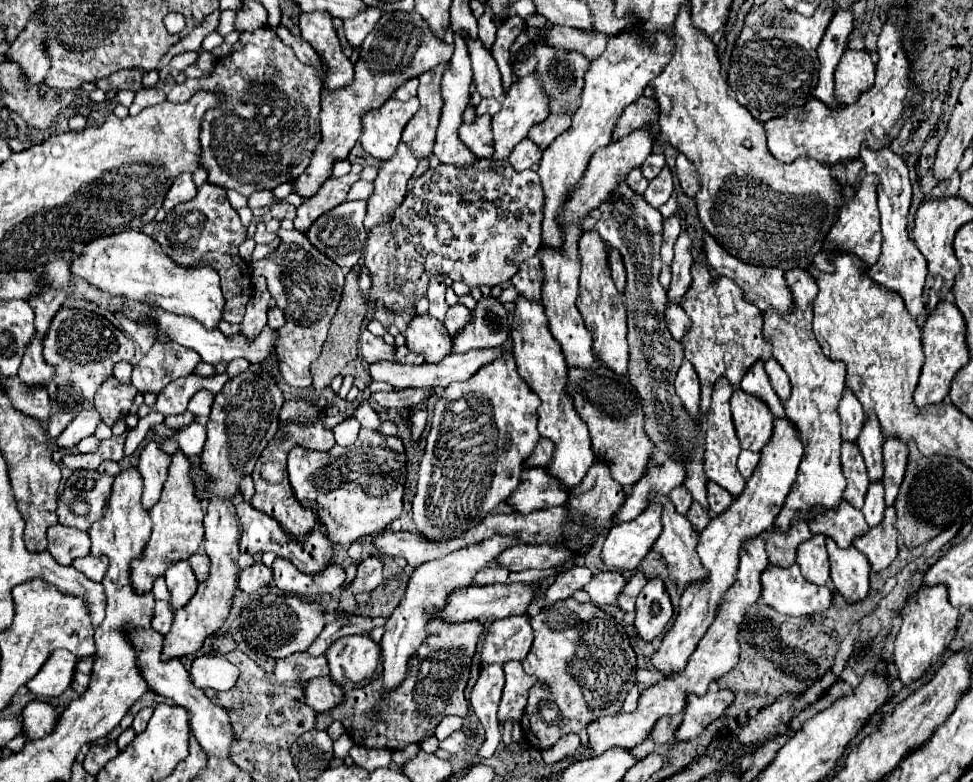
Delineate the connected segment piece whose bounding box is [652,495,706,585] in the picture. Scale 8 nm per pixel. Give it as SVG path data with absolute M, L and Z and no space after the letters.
M652 495L654 503L662 503L662 525L664 531L660 539L654 545L654 551L662 555L662 559L668 563L670 577L678 585L688 585L692 581L702 579L706 571L700 565L696 545L698 545L698 533L694 531L692 523L678 515L670 497L666 495Z

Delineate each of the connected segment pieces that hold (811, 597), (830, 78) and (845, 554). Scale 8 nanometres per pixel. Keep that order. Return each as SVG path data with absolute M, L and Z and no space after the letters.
M794 563L792 567L778 567L778 565L768 565L764 571L762 571L762 601L770 607L774 607L778 613L784 613L784 615L812 615L812 613L820 613L824 611L828 605L830 605L830 599L832 599L832 591L830 587L826 585L814 585L810 583L802 571L800 571L800 565Z
M838 7L820 45L818 45L818 59L820 59L820 81L814 91L816 99L836 107L838 101L834 99L834 69L846 51L848 37L854 29L854 11L852 7Z
M826 537L826 549L830 557L830 577L834 587L846 595L848 601L862 601L868 595L870 563L864 553L854 545L840 549L830 537Z

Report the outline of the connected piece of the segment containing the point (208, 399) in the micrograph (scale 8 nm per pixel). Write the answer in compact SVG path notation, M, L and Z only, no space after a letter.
M198 391L190 403L188 403L188 411L196 413L196 415L210 415L210 407L212 407L212 401L214 401L214 395L210 391Z

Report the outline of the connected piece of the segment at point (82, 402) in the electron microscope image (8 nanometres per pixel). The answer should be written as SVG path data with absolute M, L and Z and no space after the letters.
M62 307L54 315L48 331L42 337L38 335L38 339L44 347L44 359L56 367L56 383L48 387L52 401L52 421L48 421L46 431L50 437L58 437L76 417L76 413L94 407L94 393L106 379L112 377L114 365L134 357L134 343L104 315L68 307Z

